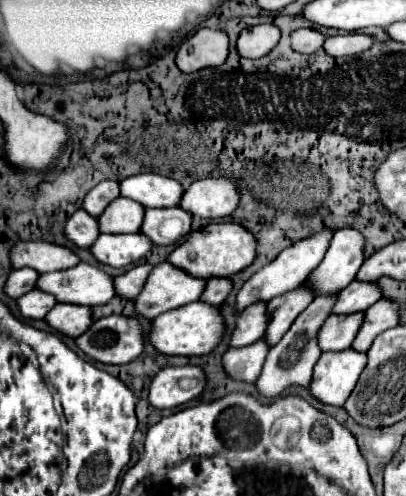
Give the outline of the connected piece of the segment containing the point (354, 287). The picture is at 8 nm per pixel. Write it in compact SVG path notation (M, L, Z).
M356 279L348 287L344 287L344 291L340 291L338 301L334 305L334 313L348 315L354 311L364 311L378 299L382 299L382 287L378 285L378 281L360 283Z

